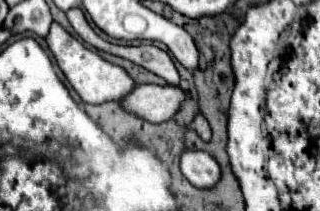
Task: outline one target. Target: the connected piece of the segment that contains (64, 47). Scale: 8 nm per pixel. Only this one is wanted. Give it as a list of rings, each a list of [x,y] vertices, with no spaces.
[[[52,23],[50,27],[50,33],[46,35],[46,43],[48,43],[48,49],[52,51],[58,67],[62,69],[64,77],[68,79],[68,83],[72,85],[72,89],[78,93],[78,97],[84,101],[84,103],[92,103],[92,105],[100,105],[100,103],[106,103],[106,101],[116,101],[120,99],[122,95],[130,93],[136,85],[134,81],[130,79],[130,75],[118,67],[118,65],[112,65],[108,61],[104,61],[98,53],[86,49],[78,39],[74,39],[62,25],[58,23]]]

